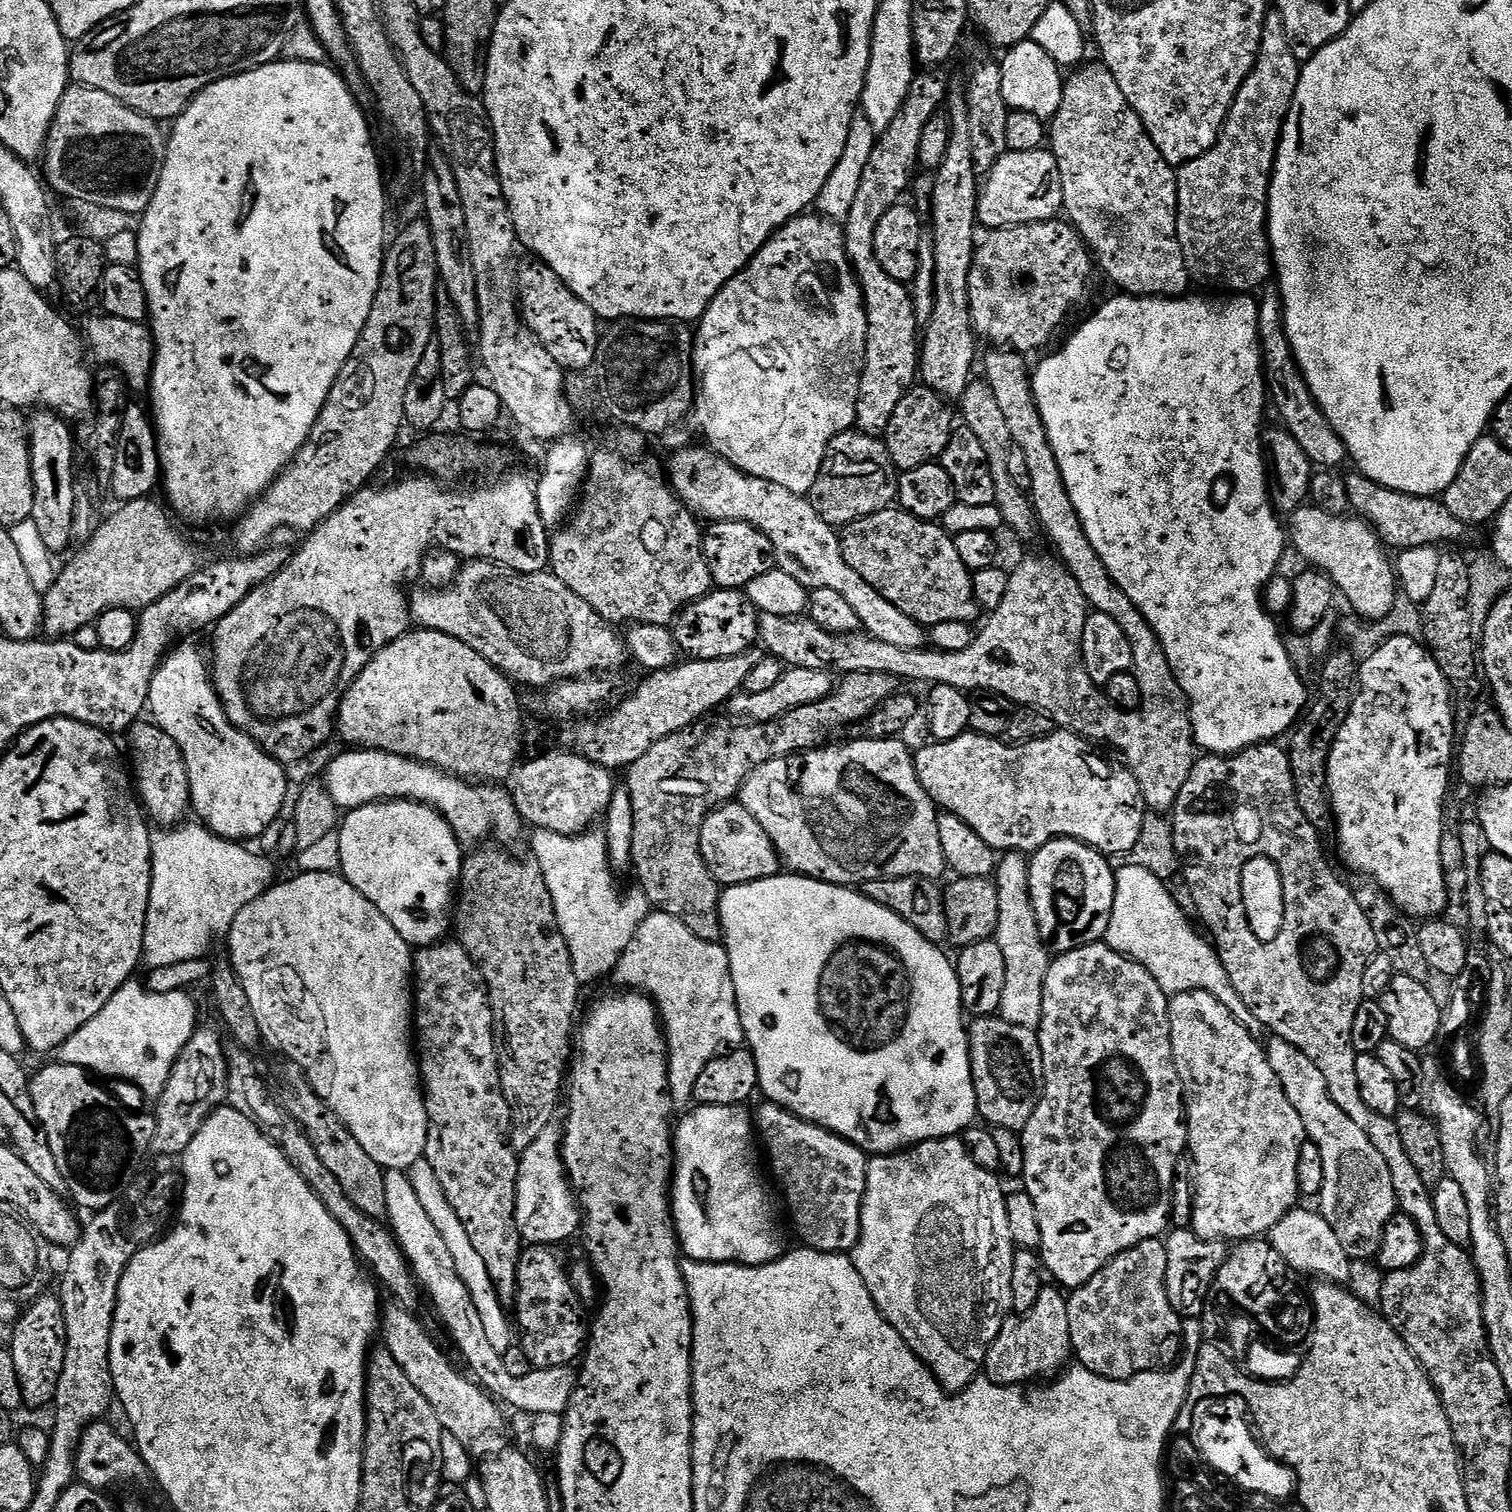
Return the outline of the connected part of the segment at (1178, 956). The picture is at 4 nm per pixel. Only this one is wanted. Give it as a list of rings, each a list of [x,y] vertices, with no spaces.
[[[1126,866],[1115,873],[1114,910],[1110,914],[1106,937],[1109,946],[1138,962],[1170,998],[1187,992],[1214,994],[1214,998],[1250,1030],[1255,1040],[1263,1041],[1266,1036],[1264,1024],[1258,1022],[1250,1006],[1238,998],[1238,990],[1234,990],[1234,982],[1230,982],[1230,974],[1226,974],[1215,947],[1196,933],[1197,925],[1188,921],[1187,914],[1172,897],[1169,885],[1140,866]]]

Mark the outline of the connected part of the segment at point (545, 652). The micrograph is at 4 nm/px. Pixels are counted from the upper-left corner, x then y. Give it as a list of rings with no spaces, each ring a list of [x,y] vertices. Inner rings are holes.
[[[474,560],[461,567],[455,583],[448,587],[420,587],[410,596],[413,621],[421,629],[450,634],[466,642],[466,646],[482,654],[482,658],[490,661],[517,685],[529,684],[532,688],[547,689],[557,682],[579,680],[582,676],[612,674],[608,672],[629,663],[630,653],[625,637],[621,633],[619,636],[616,633],[619,631],[609,621],[598,615],[582,598],[578,598],[578,594],[574,594],[574,590],[553,576],[551,571],[519,572],[506,564]]]

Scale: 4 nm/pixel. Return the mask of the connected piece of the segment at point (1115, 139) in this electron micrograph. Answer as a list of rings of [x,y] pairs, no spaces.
[[[1102,62],[1095,63],[1085,63],[1083,66],[1077,67],[1072,72],[1074,73],[1073,76],[1071,77],[1069,75],[1065,79],[1062,106],[1058,106],[1058,114],[1052,117],[1050,121],[1050,151],[1054,154],[1054,158],[1058,162],[1058,168],[1062,174],[1062,194],[1064,195],[1063,215],[1066,217],[1067,223],[1075,228],[1077,234],[1088,245],[1099,271],[1101,268],[1120,287],[1117,289],[1121,293],[1129,296],[1183,297],[1189,291],[1187,288],[1188,283],[1190,283],[1190,277],[1188,275],[1188,267],[1184,261],[1184,255],[1182,254],[1182,246],[1176,237],[1176,207],[1178,206],[1178,186],[1176,185],[1177,169],[1173,165],[1168,164],[1166,158],[1162,158],[1158,146],[1154,146],[1154,142],[1150,138],[1150,134],[1146,130],[1142,118],[1138,118],[1138,114],[1130,106],[1126,94],[1122,94],[1118,82],[1114,78],[1114,74],[1110,74],[1110,70]]]

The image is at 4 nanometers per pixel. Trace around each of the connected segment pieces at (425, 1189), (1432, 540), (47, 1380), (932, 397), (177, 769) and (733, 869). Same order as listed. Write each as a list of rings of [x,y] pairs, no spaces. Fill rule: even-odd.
[[[425,1158],[414,1162],[414,1166],[407,1169],[407,1174],[414,1185],[414,1190],[418,1190],[418,1198],[421,1199],[422,1206],[426,1206],[426,1214],[430,1214],[438,1234],[442,1234],[446,1247],[450,1249],[454,1266],[458,1266],[458,1278],[466,1282],[466,1290],[470,1290],[474,1298],[474,1306],[478,1306],[478,1318],[482,1318],[482,1326],[486,1329],[489,1341],[494,1342],[494,1346],[501,1354],[507,1353],[507,1348],[512,1344],[513,1321],[509,1313],[508,1316],[504,1313],[507,1312],[506,1305],[500,1301],[494,1282],[490,1278],[490,1270],[486,1270],[486,1262],[482,1262],[478,1250],[474,1250],[474,1242],[470,1242],[470,1234],[466,1234],[466,1226],[462,1218],[458,1218],[454,1206],[450,1206],[450,1198],[446,1198],[446,1190],[442,1190],[442,1182],[438,1182],[438,1174],[434,1174],[434,1166],[430,1166],[430,1162]]]
[[[1352,470],[1350,474],[1347,473],[1346,483],[1348,485],[1348,497],[1352,503],[1351,511],[1359,519],[1365,520],[1389,549],[1403,550],[1418,546],[1440,546],[1443,545],[1443,540],[1462,539],[1464,532],[1466,532],[1464,523],[1458,518],[1454,518],[1454,514],[1450,514],[1450,510],[1446,510],[1446,506],[1439,499],[1431,496],[1411,496],[1410,494],[1395,492],[1370,478],[1366,478],[1358,470]]]
[[[45,1294],[33,1299],[15,1321],[10,1351],[14,1358],[14,1370],[18,1370],[18,1382],[27,1407],[44,1408],[53,1403],[58,1390],[58,1378],[66,1366],[66,1322],[59,1295]]]
[[[923,386],[908,389],[902,402],[898,402],[894,418],[890,418],[890,426],[882,437],[890,450],[890,458],[900,472],[909,472],[923,464],[939,461],[954,431],[952,412],[954,416],[953,405],[934,390]]]
[[[136,721],[128,731],[132,750],[132,770],[137,795],[151,821],[162,828],[175,827],[191,809],[191,787],[188,767],[178,744],[154,722]]]
[[[739,802],[721,804],[704,820],[700,831],[700,849],[706,866],[721,886],[749,884],[762,878],[781,875],[782,861],[770,834],[762,830],[758,818]]]

